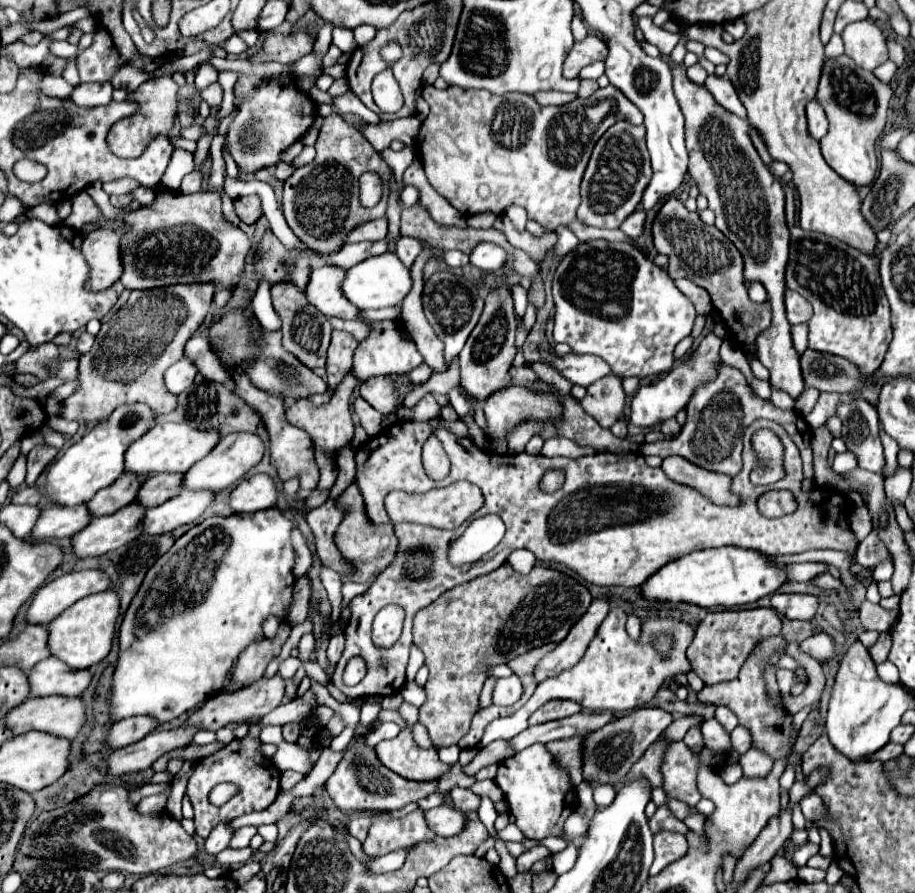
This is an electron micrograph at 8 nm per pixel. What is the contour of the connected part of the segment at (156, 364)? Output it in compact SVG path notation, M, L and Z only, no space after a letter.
M191 283L191 285L169 285L147 291L131 291L129 301L101 325L101 331L95 337L95 345L89 353L79 357L79 387L77 391L63 401L59 417L69 421L105 421L119 405L145 403L155 415L171 413L175 409L177 397L171 397L163 385L163 373L183 357L183 345L203 323L211 301L213 301L213 283Z

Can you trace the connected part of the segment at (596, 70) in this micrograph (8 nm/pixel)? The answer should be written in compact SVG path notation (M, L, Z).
M593 63L593 65L589 65L589 67L583 67L583 71L579 71L579 75L577 75L577 79L587 79L587 77L599 77L599 75L603 75L603 71L605 71L605 63Z

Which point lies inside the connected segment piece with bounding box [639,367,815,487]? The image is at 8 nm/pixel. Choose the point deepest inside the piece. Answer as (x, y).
(717, 416)

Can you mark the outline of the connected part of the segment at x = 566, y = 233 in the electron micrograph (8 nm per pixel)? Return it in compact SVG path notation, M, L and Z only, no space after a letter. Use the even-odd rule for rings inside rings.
M559 225L559 227L555 229L555 233L557 233L557 245L553 247L553 253L555 253L557 259L559 259L559 257L563 257L563 253L569 253L579 241L577 241L575 233L573 233L569 227L565 227L565 225Z

